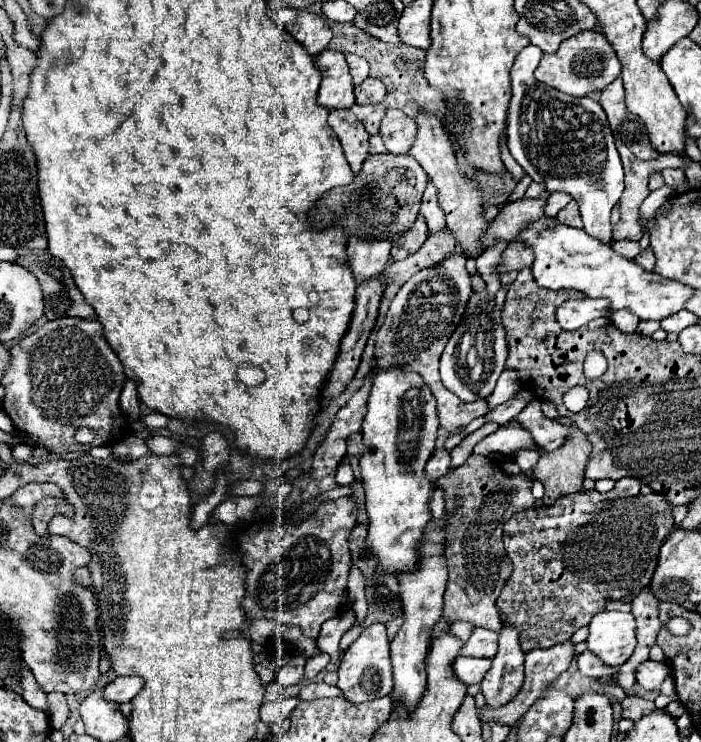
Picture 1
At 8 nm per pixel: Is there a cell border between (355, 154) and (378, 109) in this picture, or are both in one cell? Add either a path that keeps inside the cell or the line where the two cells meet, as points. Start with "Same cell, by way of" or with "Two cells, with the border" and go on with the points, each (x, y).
Two cells, with the border (350, 109), (358, 117), (358, 120), (360, 120), (360, 122), (364, 124), (364, 126), (366, 127), (366, 132), (368, 132), (369, 134)

